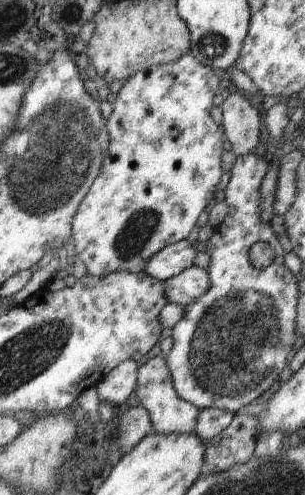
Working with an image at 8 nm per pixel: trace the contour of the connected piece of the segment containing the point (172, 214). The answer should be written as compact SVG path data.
M189 53L181 56L177 61L163 65L154 65L138 71L129 79L126 79L117 93L114 102L114 109L106 120L109 136L108 152L102 161L101 171L95 178L93 185L89 188L87 195L81 200L75 217L72 221L72 242L77 252L76 259L81 260L89 274L103 277L113 272L137 273L143 271L144 263L159 250L179 240L186 240L187 237L196 232L197 219L207 209L207 205L217 191L217 184L221 181L221 156L224 154L223 142L225 140L222 124L217 124L211 117L213 97L217 94L220 79L216 71L211 67L204 66L193 59Z

